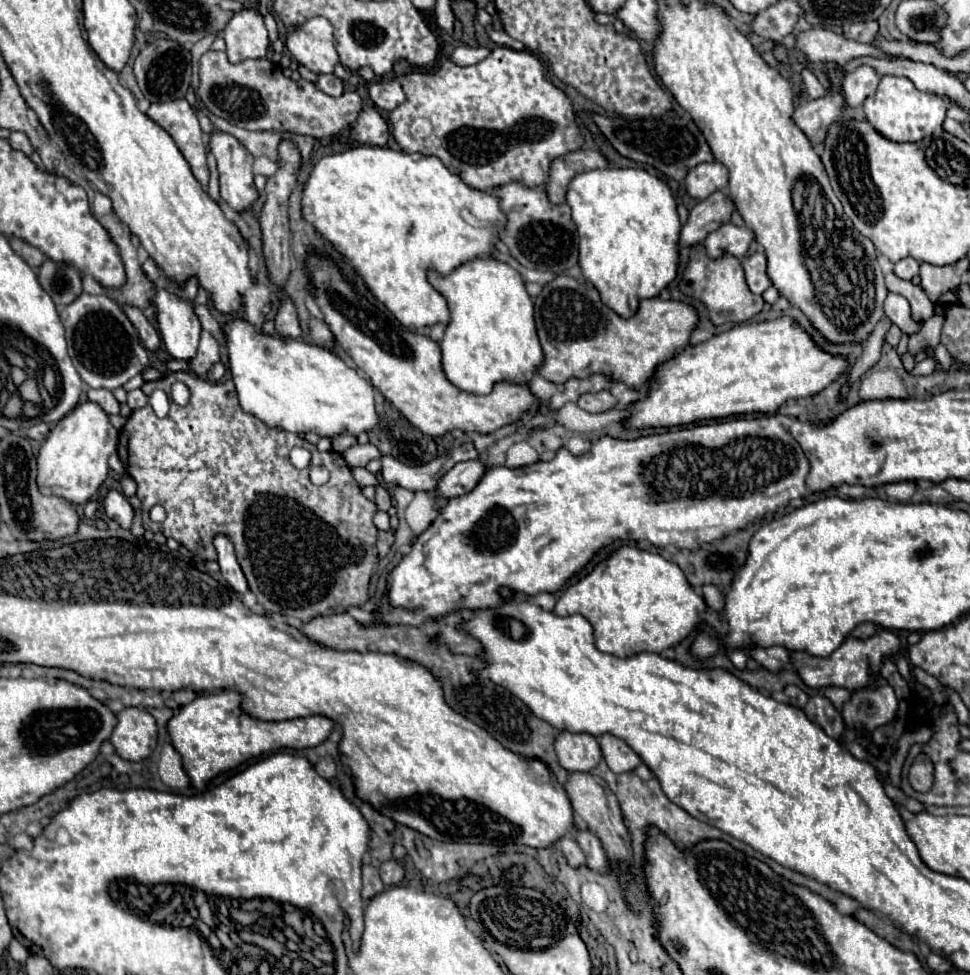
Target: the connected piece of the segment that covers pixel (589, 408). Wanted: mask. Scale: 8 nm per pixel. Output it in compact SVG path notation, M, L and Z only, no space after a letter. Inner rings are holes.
M599 391L599 393L585 393L579 397L577 405L585 409L587 413L605 413L617 405L617 399L609 391Z

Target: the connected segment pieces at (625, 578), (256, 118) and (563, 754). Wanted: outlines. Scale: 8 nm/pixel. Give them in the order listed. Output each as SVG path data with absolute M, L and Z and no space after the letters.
M619 547L607 561L601 561L589 575L571 585L557 601L555 615L583 615L595 629L599 651L615 657L633 657L637 653L663 653L679 645L701 623L707 603L685 579L679 565L665 561L657 553L635 547Z
M207 51L199 61L199 97L209 111L215 115L231 121L237 127L249 131L273 131L273 133L297 133L297 135L311 135L311 137L333 137L339 131L347 129L351 121L361 111L361 97L353 91L345 91L341 97L331 97L319 91L311 81L293 81L281 73L281 69L269 59L245 59L241 63L227 61L223 51Z
M561 731L555 739L555 753L559 765L569 773L591 771L601 761L599 743L589 733Z

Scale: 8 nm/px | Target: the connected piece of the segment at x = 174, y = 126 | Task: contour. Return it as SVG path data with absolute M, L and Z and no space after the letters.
M187 99L151 103L147 117L151 117L173 137L175 145L187 159L195 179L201 185L207 185L209 169L207 169L207 159L203 155L203 131Z

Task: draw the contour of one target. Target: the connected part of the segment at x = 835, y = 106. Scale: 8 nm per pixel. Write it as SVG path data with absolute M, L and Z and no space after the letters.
M829 93L823 99L809 99L793 111L795 125L807 135L811 145L819 145L829 127L839 119L839 109L843 107L843 97Z

